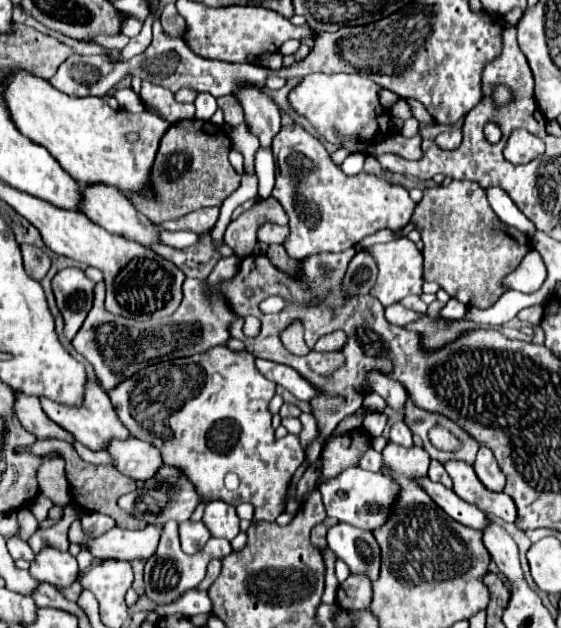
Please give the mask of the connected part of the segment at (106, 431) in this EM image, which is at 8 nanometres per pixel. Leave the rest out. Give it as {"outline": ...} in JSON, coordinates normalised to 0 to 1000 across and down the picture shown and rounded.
{"outline":[[[155,605],[148,640],[141,646],[109,643],[109,640],[98,640],[98,637],[87,637],[87,634],[73,634],[73,646],[94,672],[102,672],[109,682],[116,682],[123,691],[130,691],[134,701],[141,701],[144,707],[152,707],[162,717],[184,717],[184,704],[198,701],[198,697],[230,697],[226,682],[212,672],[191,624],[173,608]]]}

